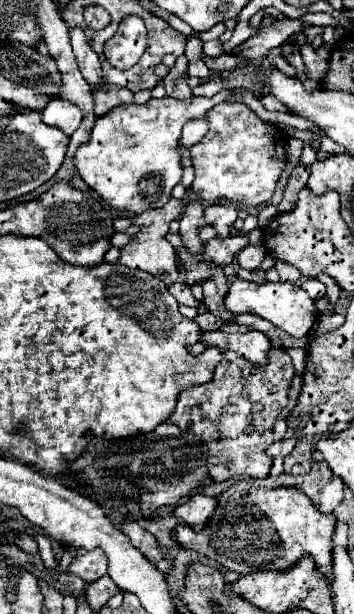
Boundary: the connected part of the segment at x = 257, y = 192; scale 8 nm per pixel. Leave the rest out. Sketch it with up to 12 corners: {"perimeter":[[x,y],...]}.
{"perimeter":[[216,104],[190,150],[206,202],[264,206],[286,166],[282,132]]}

